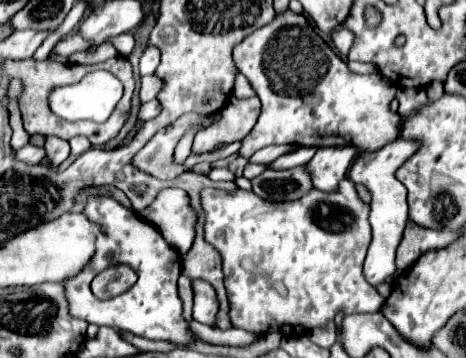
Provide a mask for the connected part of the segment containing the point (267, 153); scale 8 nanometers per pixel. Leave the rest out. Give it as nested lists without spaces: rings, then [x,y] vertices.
[[[290,144],[268,146],[255,152],[251,158],[248,158],[248,160],[252,163],[270,164],[272,161],[278,158],[278,156],[292,152],[293,148],[298,149],[297,146]]]

